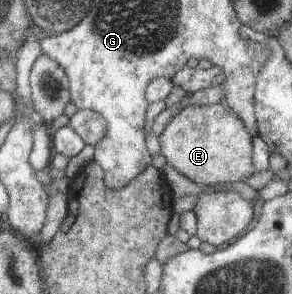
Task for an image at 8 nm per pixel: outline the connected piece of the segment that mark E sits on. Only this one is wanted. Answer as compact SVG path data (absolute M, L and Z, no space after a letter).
M225 101L182 108L165 126L158 139L166 163L204 190L234 186L256 172L252 160L252 135Z

